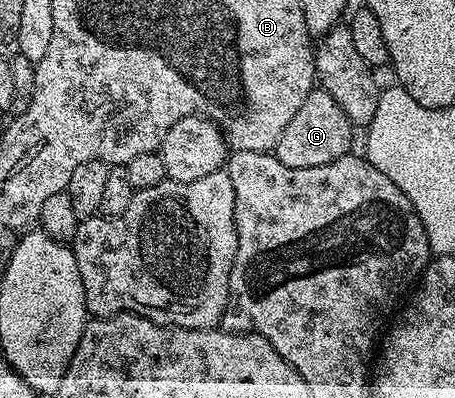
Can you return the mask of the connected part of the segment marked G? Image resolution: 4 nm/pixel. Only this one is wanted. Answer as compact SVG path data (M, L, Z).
M316 89L309 93L305 105L297 109L293 121L285 125L285 133L281 133L273 154L281 161L281 165L289 165L289 169L313 169L313 165L329 165L329 161L337 161L352 150L351 131L353 131L353 124L347 120L345 113L337 105L337 101L333 101L328 91Z

